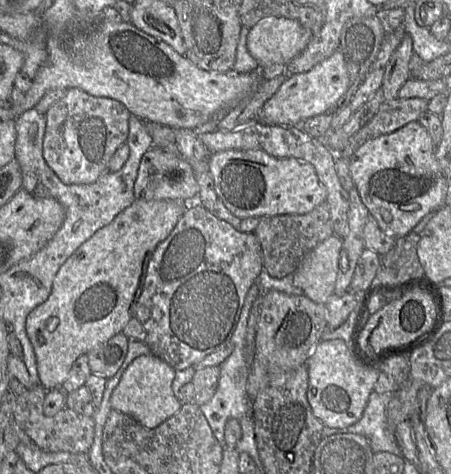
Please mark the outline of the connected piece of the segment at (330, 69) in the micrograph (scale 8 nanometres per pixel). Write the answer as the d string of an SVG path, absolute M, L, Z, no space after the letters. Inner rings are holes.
M337 50L309 71L288 75L276 94L263 105L259 122L265 125L298 126L307 119L333 108L347 92L350 83L344 57Z

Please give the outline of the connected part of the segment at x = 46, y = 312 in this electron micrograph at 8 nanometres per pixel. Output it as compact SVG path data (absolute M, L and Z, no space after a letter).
M134 200L132 204L120 212L114 220L99 229L94 233L87 241L85 241L81 246L79 246L76 251L65 261L57 272L51 293L48 299L33 309L26 318L26 332L27 336L33 346L33 350L36 357L36 364L38 375L40 379L40 384L48 391L53 388L60 388L63 382L66 380L68 373L75 362L75 360L82 354L87 354L91 350L99 347L107 340L115 336L116 334L123 331L124 327L127 325L129 320L134 316L134 307L136 302L141 295L145 276L147 272L148 263L151 259L151 256L159 243L167 238L171 231L176 226L177 222L183 215L186 209L190 208L191 200L159 200L159 201L144 201L144 200Z

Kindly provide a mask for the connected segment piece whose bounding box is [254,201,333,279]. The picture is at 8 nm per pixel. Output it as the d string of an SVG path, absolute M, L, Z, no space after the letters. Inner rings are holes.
M324 201L303 215L261 217L254 234L260 243L263 270L272 278L284 278L296 271L306 254L333 235L329 205Z

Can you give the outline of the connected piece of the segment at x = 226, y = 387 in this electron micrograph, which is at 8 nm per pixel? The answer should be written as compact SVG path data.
M256 280L256 282L252 284L247 292L242 311L240 313L239 321L230 340L233 345L233 351L219 365L220 374L217 390L208 402L199 406L213 432L213 435L222 446L225 446L224 430L226 421L230 418L239 420L245 414L250 414L251 412L253 400L251 400L247 395L249 365L245 359L245 336L250 309L259 294L261 294L261 288L258 280Z

